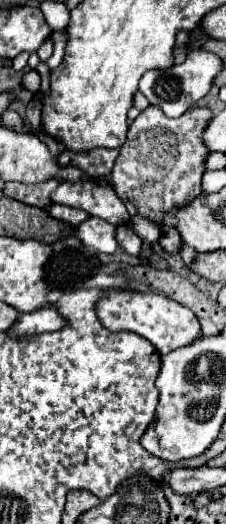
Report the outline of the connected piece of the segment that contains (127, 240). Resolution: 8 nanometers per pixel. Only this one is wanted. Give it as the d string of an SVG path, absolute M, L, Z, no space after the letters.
M118 226L118 242L120 242L120 246L128 252L128 254L132 254L132 256L136 256L136 258L142 258L142 240L128 228L128 226Z

